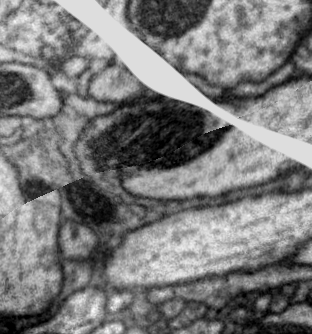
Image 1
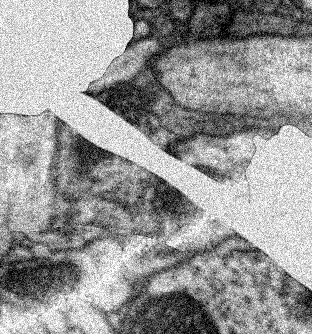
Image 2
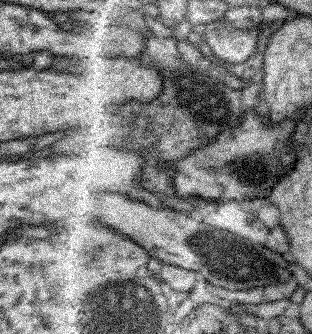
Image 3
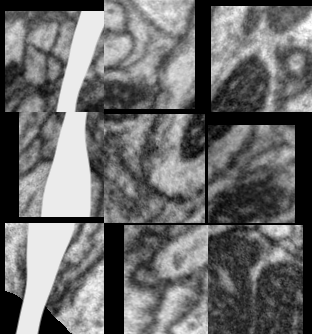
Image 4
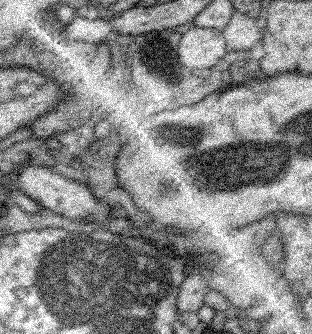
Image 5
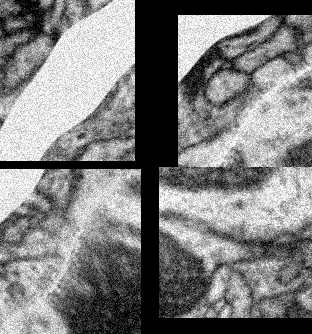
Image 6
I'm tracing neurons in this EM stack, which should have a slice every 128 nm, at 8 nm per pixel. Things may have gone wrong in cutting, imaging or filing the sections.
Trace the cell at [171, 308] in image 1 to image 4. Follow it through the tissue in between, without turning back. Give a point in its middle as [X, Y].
[36, 63]

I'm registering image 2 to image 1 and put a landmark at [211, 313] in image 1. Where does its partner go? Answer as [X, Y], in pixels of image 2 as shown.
[218, 2]

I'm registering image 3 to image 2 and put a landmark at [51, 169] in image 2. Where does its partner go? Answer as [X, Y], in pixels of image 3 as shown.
[273, 149]

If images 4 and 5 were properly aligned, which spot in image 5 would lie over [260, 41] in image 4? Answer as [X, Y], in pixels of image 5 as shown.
[307, 141]

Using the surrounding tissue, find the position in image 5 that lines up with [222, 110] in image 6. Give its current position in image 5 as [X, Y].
[190, 70]

